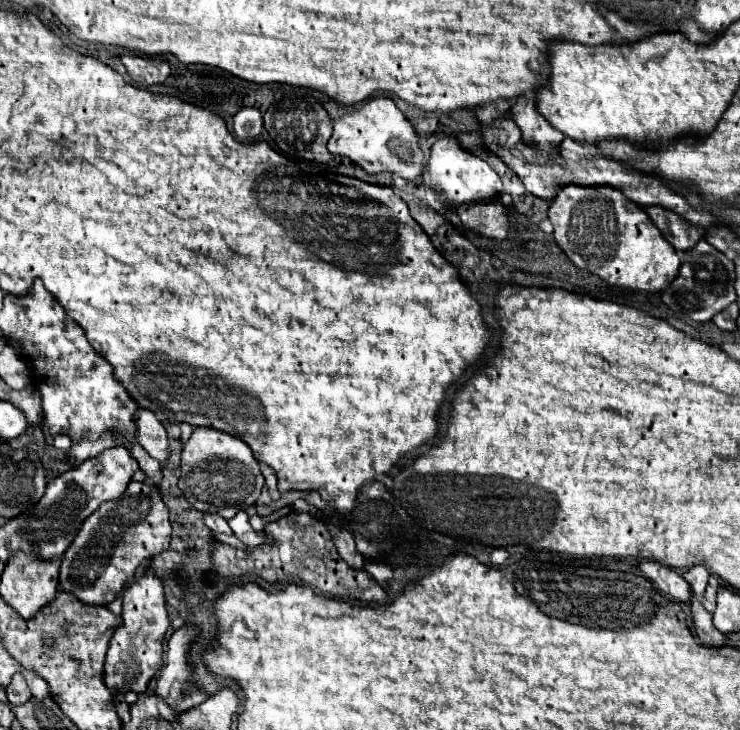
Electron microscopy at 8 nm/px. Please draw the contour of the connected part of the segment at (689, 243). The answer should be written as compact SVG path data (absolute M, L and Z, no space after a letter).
M648 206L646 214L652 218L652 222L660 228L664 238L676 250L690 250L690 248L694 248L706 236L704 230L686 224L680 216L676 216L670 210L664 210L660 206Z

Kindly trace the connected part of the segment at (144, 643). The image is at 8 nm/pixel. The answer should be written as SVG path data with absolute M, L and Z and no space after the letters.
M146 568L144 576L126 588L122 600L122 624L116 628L112 644L108 648L104 684L116 690L116 694L122 690L146 692L150 678L154 678L162 666L162 640L170 624L164 608L164 590L160 588L160 580L156 580L156 576L152 576L152 572Z

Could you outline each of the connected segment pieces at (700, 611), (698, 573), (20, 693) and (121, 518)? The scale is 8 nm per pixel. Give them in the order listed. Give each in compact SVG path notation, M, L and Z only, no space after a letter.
M694 596L692 598L692 616L694 616L694 626L696 626L696 632L700 638L710 638L712 642L722 642L724 640L724 634L718 632L712 624L712 614L704 610L704 606L698 602L698 598Z
M696 566L696 568L688 568L686 572L684 572L684 580L692 586L692 590L694 590L694 594L700 598L702 594L704 594L704 590L706 590L706 584L708 584L708 570L704 568L704 566Z
M16 674L16 676L12 678L10 686L6 688L6 696L8 696L10 704L26 704L26 702L32 698L32 694L28 692L28 684L26 684L26 680L22 678L22 674Z
M130 482L128 490L112 502L100 504L100 508L84 522L76 540L62 556L60 566L60 590L72 592L80 602L92 606L106 606L134 580L134 572L140 564L148 562L150 558L164 552L170 544L172 526L168 520L168 508L162 502L162 496L156 486L148 486L144 482Z

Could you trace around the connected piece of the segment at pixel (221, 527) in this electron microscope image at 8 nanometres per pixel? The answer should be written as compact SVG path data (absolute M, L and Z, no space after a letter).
M206 514L206 524L208 524L208 528L212 528L212 532L216 532L216 534L232 534L232 528L228 526L228 522L222 518L222 516L212 516L212 514Z

